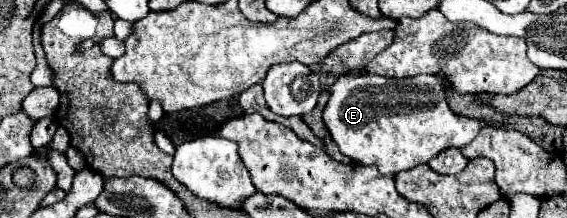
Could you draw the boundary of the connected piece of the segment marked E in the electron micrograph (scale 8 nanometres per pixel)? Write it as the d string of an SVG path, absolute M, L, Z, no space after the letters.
M344 74L340 76L330 90L330 100L324 108L324 124L338 144L344 156L360 164L376 164L382 174L398 174L420 164L428 164L436 154L454 146L464 148L474 140L480 128L486 126L484 120L458 116L450 110L446 102L446 86L440 76L414 76L410 80L394 80L372 74Z

